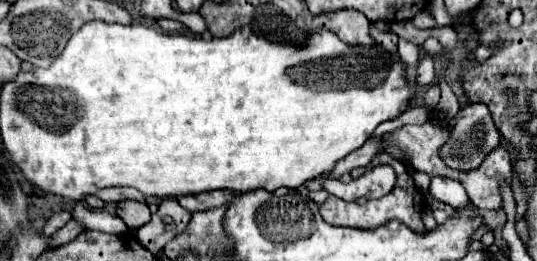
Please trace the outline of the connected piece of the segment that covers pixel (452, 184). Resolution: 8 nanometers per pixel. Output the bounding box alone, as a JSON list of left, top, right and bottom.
[430,176,470,208]

